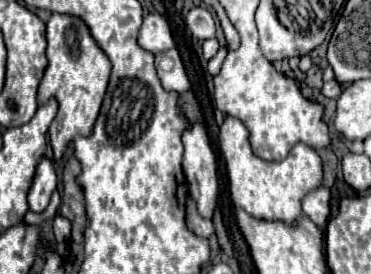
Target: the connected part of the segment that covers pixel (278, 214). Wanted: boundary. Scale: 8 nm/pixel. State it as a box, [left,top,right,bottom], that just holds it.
[218,116,323,222]

